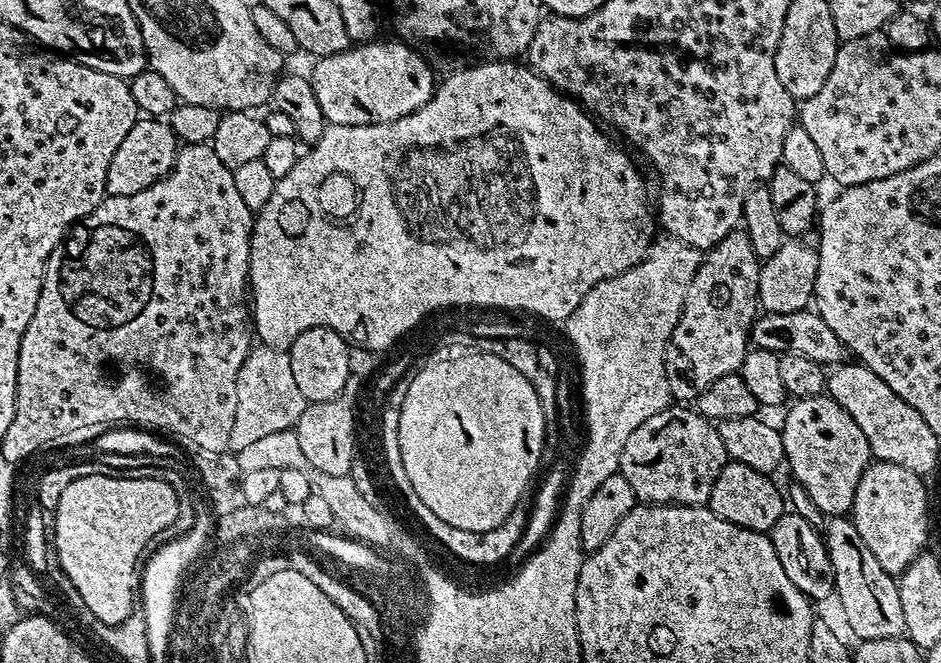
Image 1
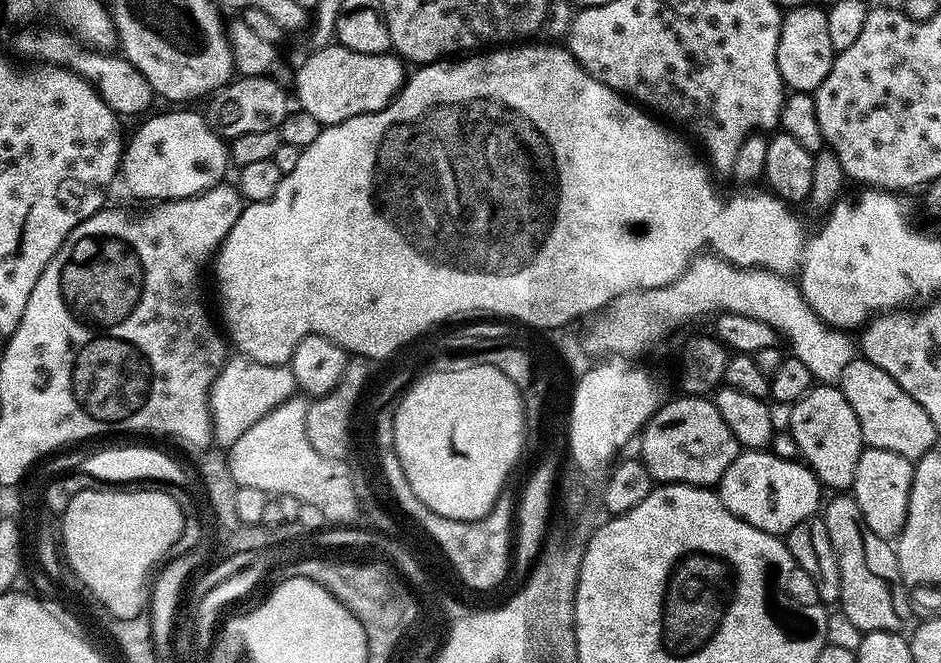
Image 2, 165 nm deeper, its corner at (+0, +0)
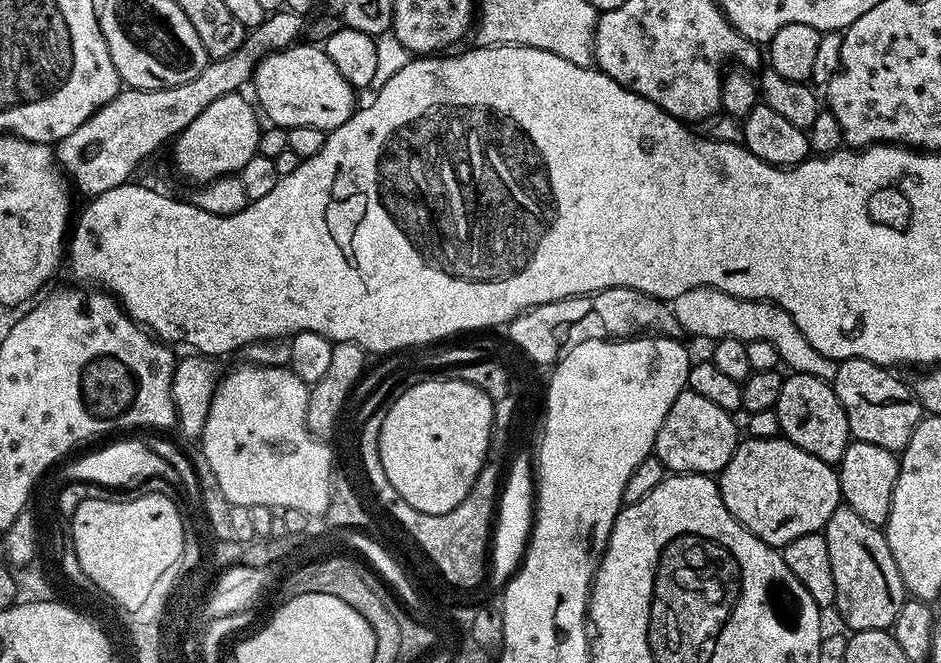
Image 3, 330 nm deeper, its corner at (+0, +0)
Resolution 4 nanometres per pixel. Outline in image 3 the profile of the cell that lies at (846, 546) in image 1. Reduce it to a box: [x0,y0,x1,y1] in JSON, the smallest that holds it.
[822,506,906,632]

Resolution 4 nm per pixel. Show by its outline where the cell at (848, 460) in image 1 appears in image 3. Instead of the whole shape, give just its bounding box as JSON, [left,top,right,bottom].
[774,372,850,465]

